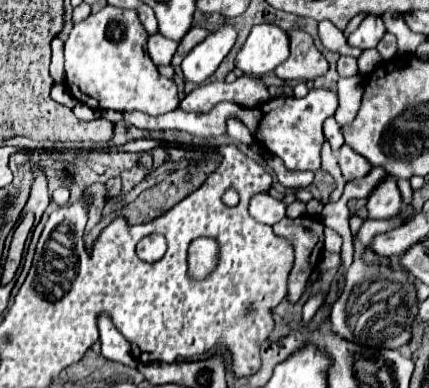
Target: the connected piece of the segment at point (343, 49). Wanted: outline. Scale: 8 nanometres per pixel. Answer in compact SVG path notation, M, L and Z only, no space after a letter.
M322 20L322 22L318 24L318 36L320 36L322 46L324 46L326 50L330 50L330 52L348 54L348 56L354 56L354 58L358 58L360 52L362 52L360 48L352 48L352 46L346 42L344 34L342 34L330 20Z

